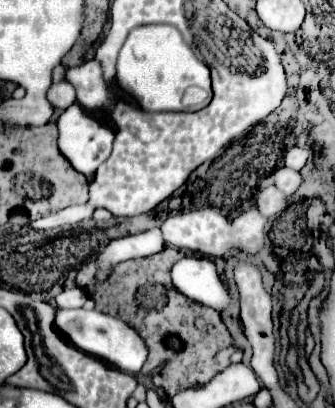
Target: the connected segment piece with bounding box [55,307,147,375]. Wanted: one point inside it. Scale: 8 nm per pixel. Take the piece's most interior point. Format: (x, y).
(108, 338)

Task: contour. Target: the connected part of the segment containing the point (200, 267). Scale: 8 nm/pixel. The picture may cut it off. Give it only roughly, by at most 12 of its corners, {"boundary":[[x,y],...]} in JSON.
{"boundary":[[183,257],[173,285],[189,299],[223,311],[229,291],[207,257]]}

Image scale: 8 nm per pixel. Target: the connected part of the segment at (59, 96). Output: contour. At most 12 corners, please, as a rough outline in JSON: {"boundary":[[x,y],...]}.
{"boundary":[[69,81],[53,83],[47,99],[55,109],[65,111],[77,101]]}

